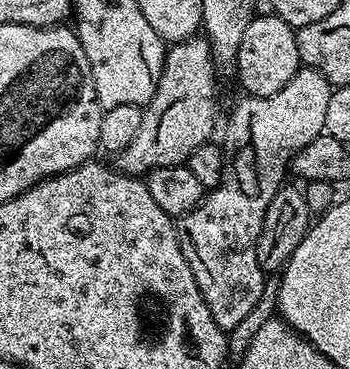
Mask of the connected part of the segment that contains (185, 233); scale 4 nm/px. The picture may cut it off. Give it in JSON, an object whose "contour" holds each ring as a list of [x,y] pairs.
{"contour":[[[302,67],[297,70],[291,83],[287,83],[287,87],[282,87],[280,91],[275,91],[275,95],[242,96],[242,101],[234,107],[233,114],[225,125],[225,141],[223,140],[224,152],[231,158],[231,177],[237,180],[237,185],[232,185],[232,180],[229,179],[220,182],[216,189],[206,192],[197,208],[176,222],[177,238],[187,263],[193,268],[195,283],[199,283],[199,291],[215,323],[219,323],[223,330],[231,330],[243,323],[243,318],[250,313],[251,307],[255,307],[255,303],[259,303],[263,295],[267,275],[259,267],[257,240],[261,234],[265,212],[271,199],[275,199],[275,195],[286,184],[285,172],[290,172],[293,156],[307,147],[311,139],[325,132],[327,103],[331,103],[333,90],[334,86],[329,84],[322,73]]]}

